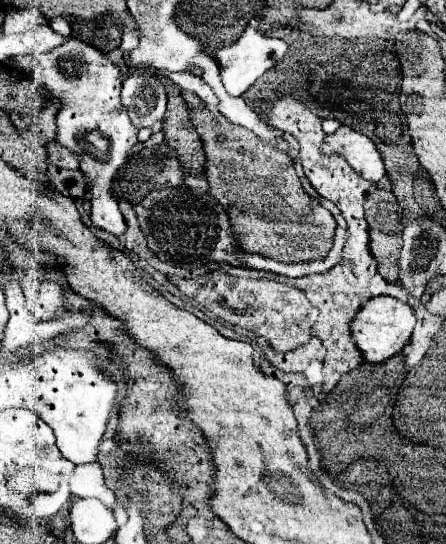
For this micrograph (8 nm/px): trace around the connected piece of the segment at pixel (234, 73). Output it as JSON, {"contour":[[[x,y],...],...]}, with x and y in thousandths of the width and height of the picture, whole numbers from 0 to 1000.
{"contour":[[[565,39],[561,50],[547,57],[547,64],[511,83],[511,86],[498,86],[489,97],[484,97],[484,116],[493,123],[493,142],[498,142],[498,153],[507,160],[507,167],[525,178],[538,178],[552,164],[561,164],[570,156],[570,149],[596,134],[601,127],[610,127],[646,94],[646,83],[632,75],[632,72],[610,72],[610,68],[596,68],[583,53],[578,53],[578,39]]]}

